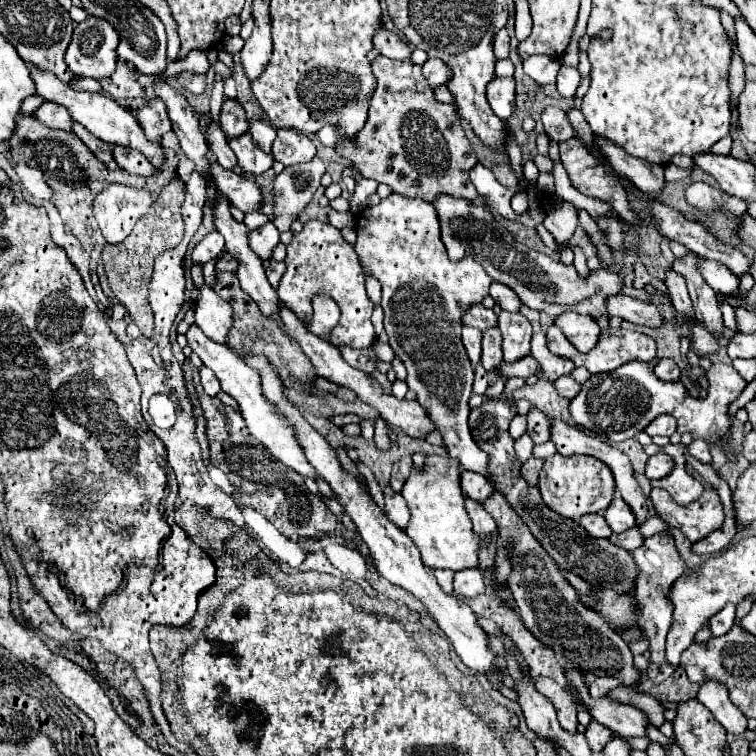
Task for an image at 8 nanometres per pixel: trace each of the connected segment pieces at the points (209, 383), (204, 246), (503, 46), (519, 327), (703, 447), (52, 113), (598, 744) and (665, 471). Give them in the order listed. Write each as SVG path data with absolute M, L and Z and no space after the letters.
M202 366L202 368L200 368L200 376L202 376L202 386L204 386L204 390L206 390L210 396L216 396L218 390L220 390L220 382L218 382L218 378L214 376L214 372L212 372L210 368Z
M210 232L208 236L204 236L196 246L194 246L194 252L192 252L192 260L194 262L208 262L212 258L216 258L220 252L224 250L224 240L222 240L222 234L220 232Z
M502 28L494 36L494 54L496 54L496 58L508 58L508 46L510 46L510 36L508 36L506 28Z
M502 310L498 316L498 328L504 336L502 348L504 348L504 362L520 360L522 356L530 354L530 338L532 338L532 326L530 322L520 314L512 314Z
M694 440L690 446L688 446L690 454L696 456L702 464L710 464L712 462L712 456L710 456L710 446L704 442L704 440Z
M44 102L36 114L34 114L40 122L44 122L50 128L60 128L60 130L72 130L72 116L70 112L60 106L60 104L52 104L52 102Z
M594 720L588 724L584 736L588 738L588 744L590 744L592 752L602 752L602 748L612 740L612 732L606 726L602 726Z
M658 452L656 456L650 456L650 460L646 464L646 476L650 480L664 478L672 472L672 468L674 468L674 460L666 452Z

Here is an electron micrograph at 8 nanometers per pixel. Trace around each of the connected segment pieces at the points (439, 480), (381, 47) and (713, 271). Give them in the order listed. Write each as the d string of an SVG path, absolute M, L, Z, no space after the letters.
M430 454L420 470L410 470L410 476L400 492L412 514L406 534L414 540L414 544L418 544L422 562L432 570L448 568L458 572L464 568L478 568L478 538L472 532L470 516L464 508L460 472L460 464L452 456Z
M380 28L380 32L376 32L374 48L382 56L388 56L388 58L394 58L394 60L408 60L410 54L412 54L410 44L406 40L402 40L398 34L394 34L386 28Z
M698 260L698 270L702 278L714 288L714 292L722 292L722 294L738 292L740 278L734 276L724 264L714 260Z

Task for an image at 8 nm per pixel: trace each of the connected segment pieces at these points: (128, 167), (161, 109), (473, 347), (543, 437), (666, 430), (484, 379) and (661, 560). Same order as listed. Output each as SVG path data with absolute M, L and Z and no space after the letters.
M114 146L114 160L118 162L120 168L124 168L130 174L144 176L144 178L156 174L156 168L138 150L130 150L130 148L124 148L124 146Z
M158 98L150 100L144 108L136 110L136 116L150 140L160 140L166 132L172 130L170 118L166 112L166 104L162 104L162 100L158 100Z
M470 326L462 328L462 342L466 346L468 358L472 362L472 366L476 366L480 362L480 342L482 342L482 332Z
M534 406L530 408L528 414L528 434L532 436L534 444L542 444L550 440L550 418Z
M658 416L656 420L650 422L650 428L646 428L650 436L672 436L676 432L676 420L674 416Z
M478 366L474 378L474 394L484 394L486 388L488 388L488 372L482 366Z
M660 532L654 534L650 538L644 540L644 546L640 546L638 550L632 552L640 574L638 574L638 584L636 584L636 600L638 600L638 626L642 628L642 632L646 632L648 640L650 640L650 660L656 664L664 664L664 642L666 642L666 634L668 628L672 624L672 612L674 612L674 604L670 604L668 600L668 592L674 584L674 580L678 580L684 572L684 562L676 550L674 538L668 532Z

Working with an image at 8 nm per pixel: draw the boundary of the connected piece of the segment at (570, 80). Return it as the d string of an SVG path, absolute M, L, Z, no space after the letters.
M562 64L560 70L558 70L558 78L556 78L558 92L562 96L574 96L578 84L580 84L580 72L578 72L578 68Z

